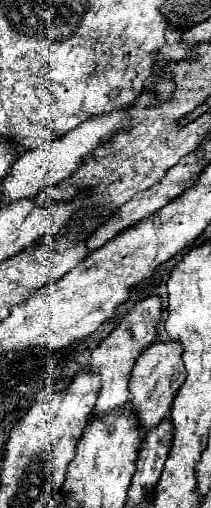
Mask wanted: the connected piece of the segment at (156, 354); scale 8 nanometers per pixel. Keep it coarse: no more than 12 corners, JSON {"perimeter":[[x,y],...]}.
{"perimeter":[[181,345],[137,357],[129,391],[141,431],[169,415],[185,381]]}

